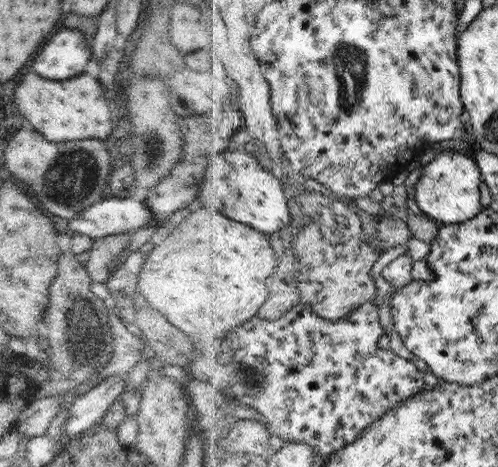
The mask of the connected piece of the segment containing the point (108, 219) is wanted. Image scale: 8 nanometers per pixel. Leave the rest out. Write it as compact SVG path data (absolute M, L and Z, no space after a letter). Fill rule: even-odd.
M105 195L102 203L94 204L80 215L76 215L70 223L70 233L86 234L92 240L109 235L127 233L128 235L136 233L140 229L147 228L152 223L152 212L144 206L144 201L134 200L134 198L120 198Z

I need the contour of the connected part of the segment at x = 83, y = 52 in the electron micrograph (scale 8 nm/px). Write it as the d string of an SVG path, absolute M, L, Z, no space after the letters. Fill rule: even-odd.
M60 30L38 52L34 70L48 80L66 80L84 72L91 60L91 45L80 30Z

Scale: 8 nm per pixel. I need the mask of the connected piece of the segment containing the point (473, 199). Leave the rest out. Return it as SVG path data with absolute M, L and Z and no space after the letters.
M463 151L441 152L436 160L425 167L422 177L416 184L416 200L422 213L435 219L442 225L456 225L475 219L480 214L480 182L482 173L474 157L468 157Z

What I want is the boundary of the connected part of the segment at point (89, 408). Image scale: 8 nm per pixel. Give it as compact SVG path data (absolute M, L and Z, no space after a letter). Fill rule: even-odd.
M114 375L101 380L89 392L78 395L67 410L69 413L65 421L65 434L74 437L100 422L124 389L124 378Z

